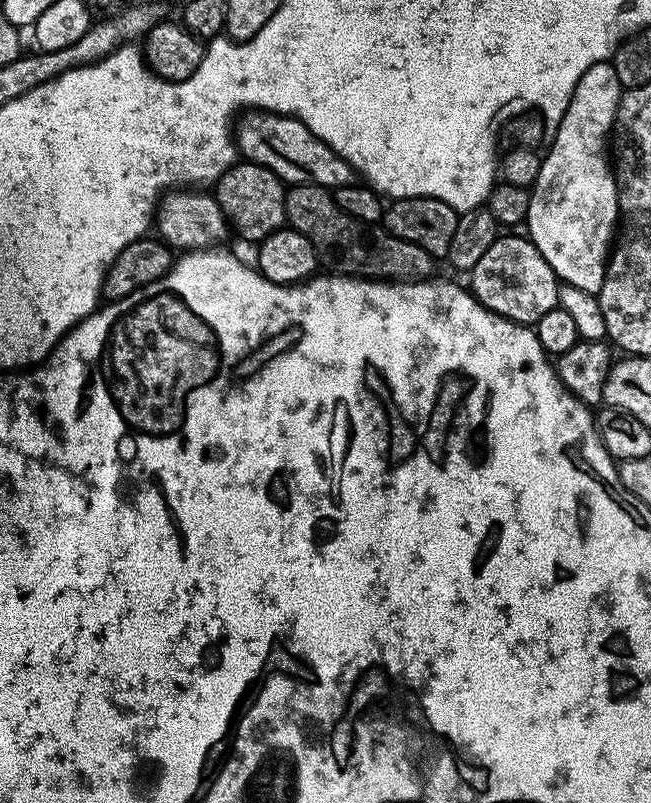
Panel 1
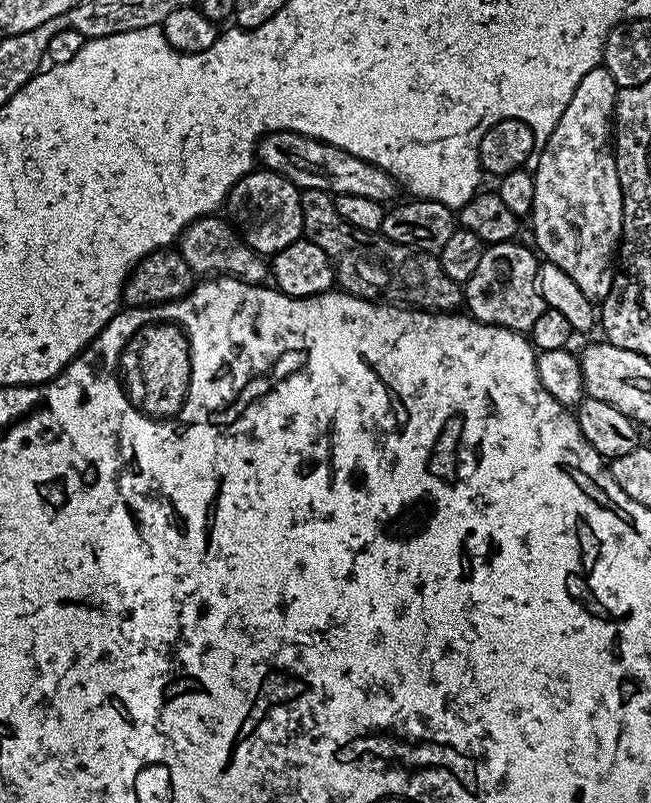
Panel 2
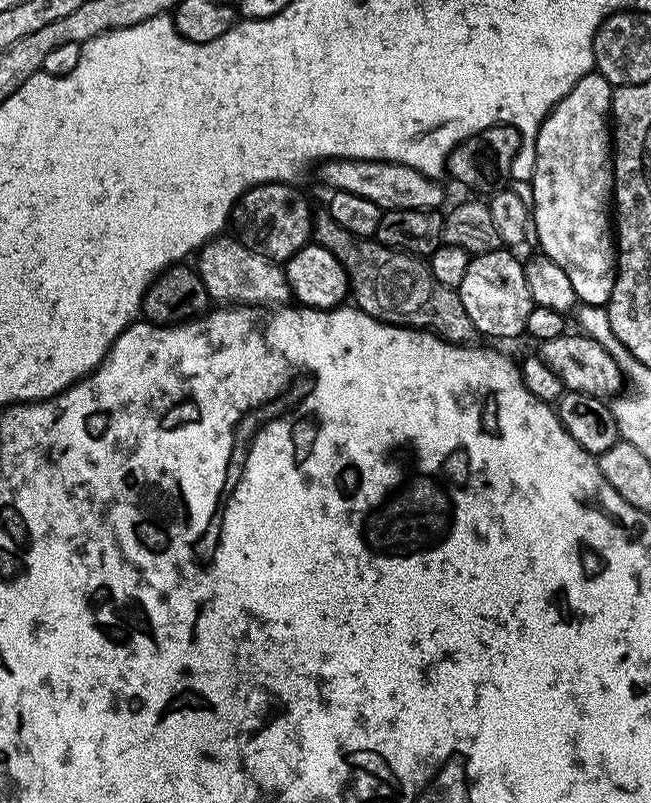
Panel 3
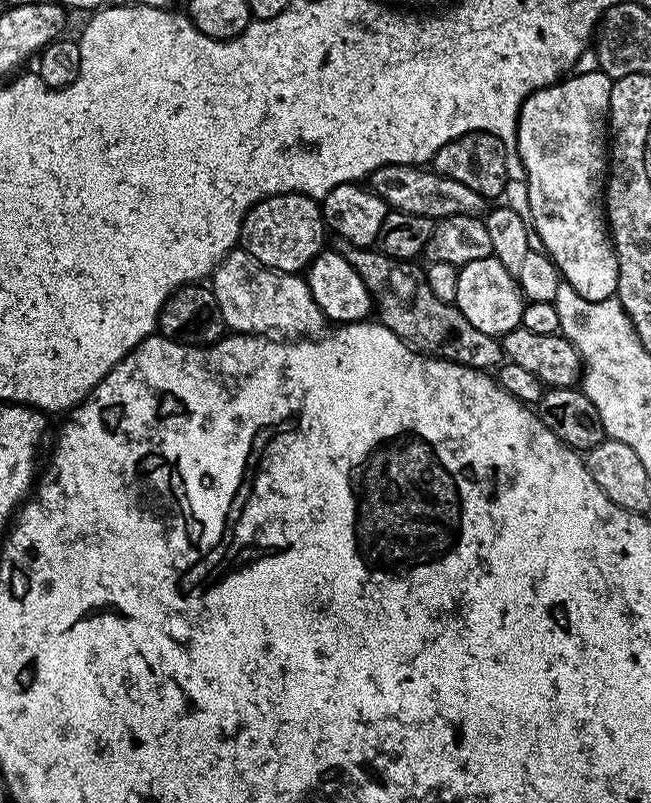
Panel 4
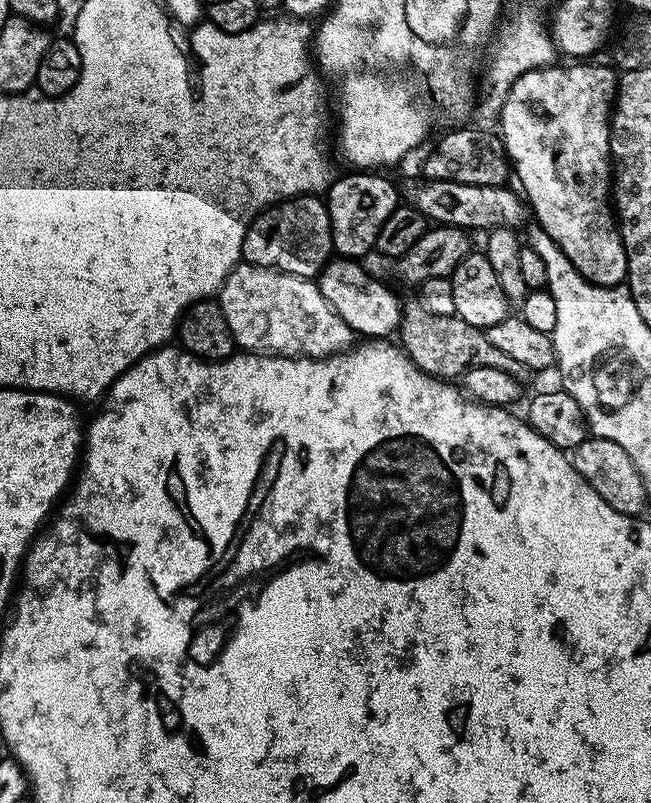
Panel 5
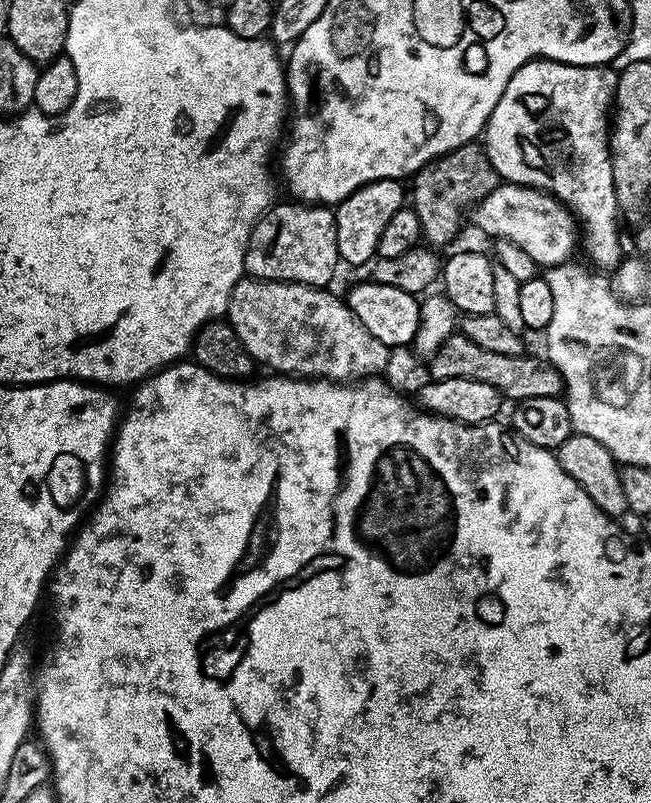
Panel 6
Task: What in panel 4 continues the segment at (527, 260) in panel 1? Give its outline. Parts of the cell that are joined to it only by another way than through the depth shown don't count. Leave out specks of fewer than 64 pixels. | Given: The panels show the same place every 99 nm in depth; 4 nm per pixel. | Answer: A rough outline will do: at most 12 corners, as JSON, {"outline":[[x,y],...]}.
{"outline":[[496,256],[460,268],[455,305],[474,330],[503,338],[525,303]]}

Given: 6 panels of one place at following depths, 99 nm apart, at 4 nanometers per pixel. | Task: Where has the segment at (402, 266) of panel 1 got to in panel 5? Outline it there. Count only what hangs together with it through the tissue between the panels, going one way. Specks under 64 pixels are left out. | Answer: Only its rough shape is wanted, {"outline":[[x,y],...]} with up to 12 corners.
{"outline":[[403,301],[403,351],[428,376],[530,372],[461,316]]}

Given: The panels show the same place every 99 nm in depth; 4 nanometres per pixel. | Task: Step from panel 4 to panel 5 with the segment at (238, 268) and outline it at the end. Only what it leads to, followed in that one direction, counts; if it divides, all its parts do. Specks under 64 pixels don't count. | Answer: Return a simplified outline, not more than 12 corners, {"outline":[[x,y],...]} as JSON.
{"outline":[[241,262],[218,303],[240,350],[354,344],[312,278]]}

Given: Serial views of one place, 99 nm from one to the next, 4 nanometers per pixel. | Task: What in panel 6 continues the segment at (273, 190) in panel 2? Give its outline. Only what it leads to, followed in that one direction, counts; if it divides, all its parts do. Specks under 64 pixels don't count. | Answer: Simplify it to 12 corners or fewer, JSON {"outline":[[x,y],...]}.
{"outline":[[273,203],[244,271],[324,288],[342,261],[336,213]]}

